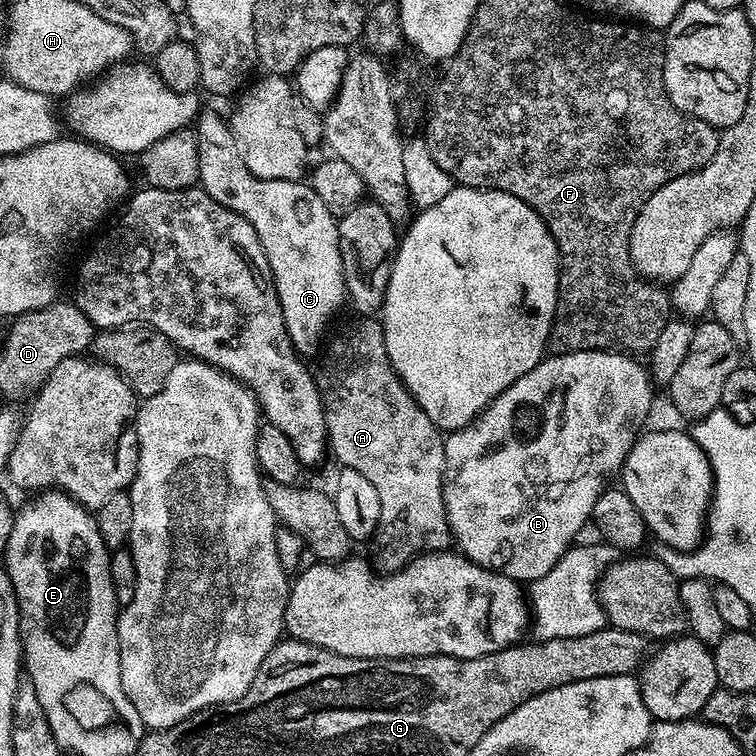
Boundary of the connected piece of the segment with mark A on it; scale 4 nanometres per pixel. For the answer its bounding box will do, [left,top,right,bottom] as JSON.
[315,314,453,574]

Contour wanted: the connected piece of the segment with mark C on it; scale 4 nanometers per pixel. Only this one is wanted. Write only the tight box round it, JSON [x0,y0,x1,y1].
[194,111,346,358]

